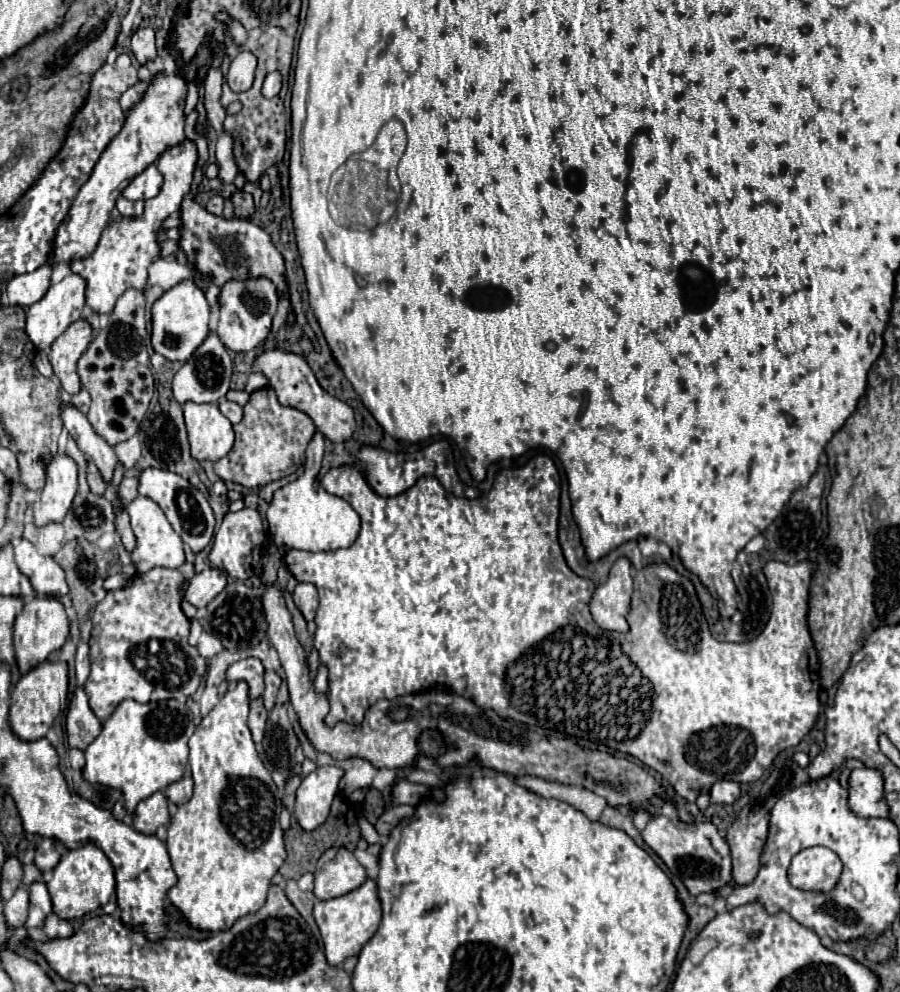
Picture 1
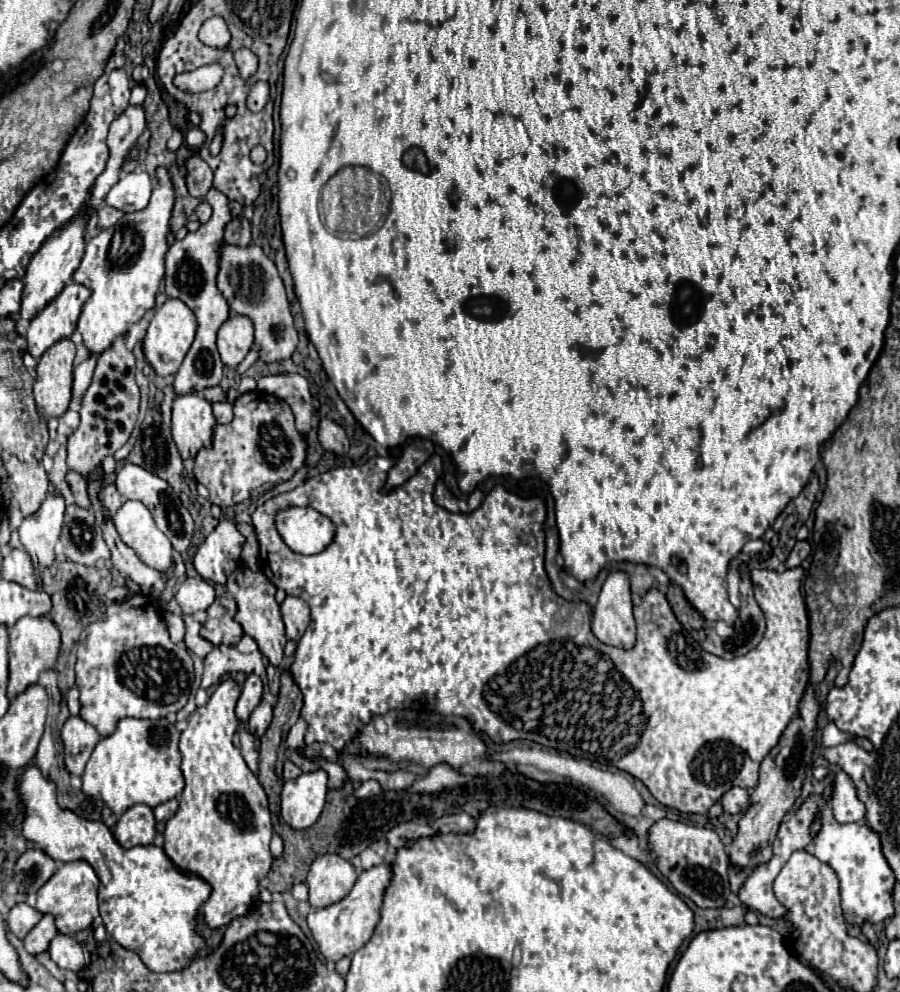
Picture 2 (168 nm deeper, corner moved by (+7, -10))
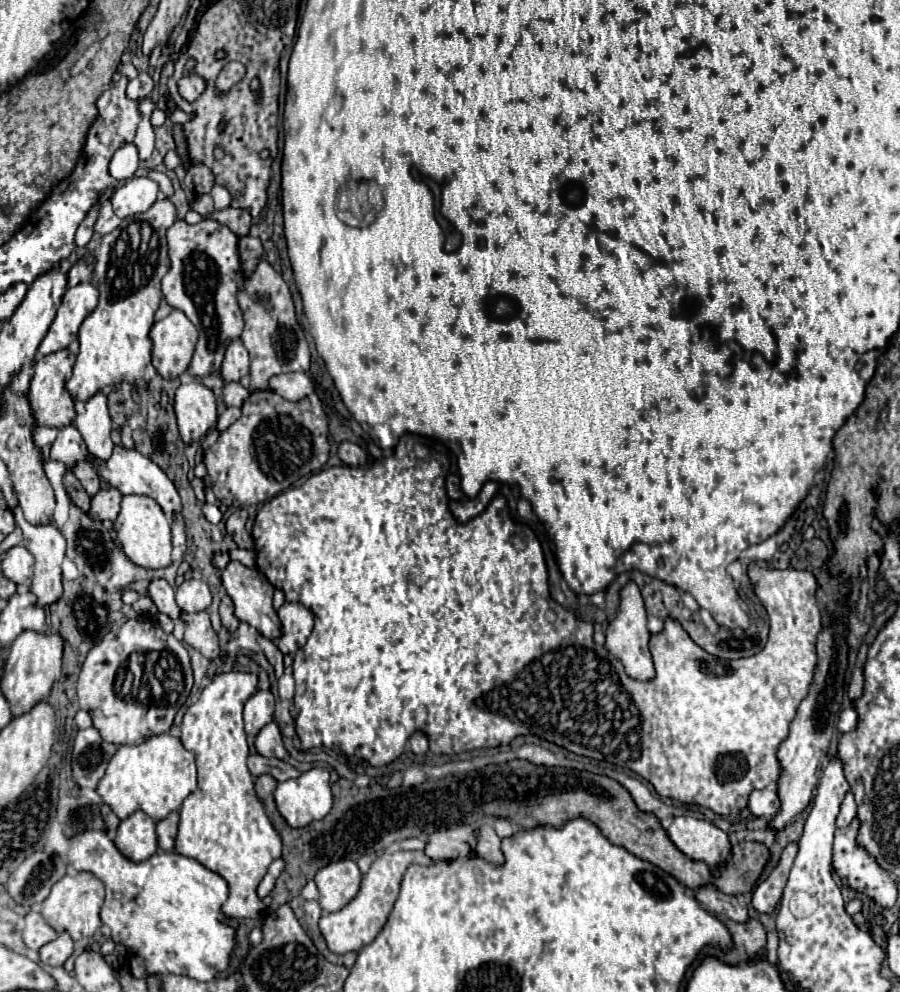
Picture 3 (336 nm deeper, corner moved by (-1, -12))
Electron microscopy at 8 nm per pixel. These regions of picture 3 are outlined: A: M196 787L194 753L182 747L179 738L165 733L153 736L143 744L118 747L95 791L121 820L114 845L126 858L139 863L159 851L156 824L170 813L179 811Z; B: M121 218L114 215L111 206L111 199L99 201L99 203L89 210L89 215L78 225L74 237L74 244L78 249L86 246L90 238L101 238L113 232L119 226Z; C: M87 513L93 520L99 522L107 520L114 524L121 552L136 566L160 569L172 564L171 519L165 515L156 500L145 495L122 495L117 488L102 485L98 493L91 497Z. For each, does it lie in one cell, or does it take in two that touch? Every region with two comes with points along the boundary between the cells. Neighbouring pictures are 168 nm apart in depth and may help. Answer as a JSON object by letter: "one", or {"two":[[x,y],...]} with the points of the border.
{"A":{"two":[[121,820],[134,811],[141,810],[156,823]]},"B":{"two":[[98,204],[97,217],[92,227],[95,235]]},"C":{"two":[[122,495],[119,512],[115,517],[114,523]]}}

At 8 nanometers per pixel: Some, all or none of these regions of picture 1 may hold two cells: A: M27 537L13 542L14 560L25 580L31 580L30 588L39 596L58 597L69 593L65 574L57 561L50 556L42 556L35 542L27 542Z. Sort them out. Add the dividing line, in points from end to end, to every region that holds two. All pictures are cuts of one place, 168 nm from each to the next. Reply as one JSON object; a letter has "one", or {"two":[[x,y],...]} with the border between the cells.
{"A":"one"}

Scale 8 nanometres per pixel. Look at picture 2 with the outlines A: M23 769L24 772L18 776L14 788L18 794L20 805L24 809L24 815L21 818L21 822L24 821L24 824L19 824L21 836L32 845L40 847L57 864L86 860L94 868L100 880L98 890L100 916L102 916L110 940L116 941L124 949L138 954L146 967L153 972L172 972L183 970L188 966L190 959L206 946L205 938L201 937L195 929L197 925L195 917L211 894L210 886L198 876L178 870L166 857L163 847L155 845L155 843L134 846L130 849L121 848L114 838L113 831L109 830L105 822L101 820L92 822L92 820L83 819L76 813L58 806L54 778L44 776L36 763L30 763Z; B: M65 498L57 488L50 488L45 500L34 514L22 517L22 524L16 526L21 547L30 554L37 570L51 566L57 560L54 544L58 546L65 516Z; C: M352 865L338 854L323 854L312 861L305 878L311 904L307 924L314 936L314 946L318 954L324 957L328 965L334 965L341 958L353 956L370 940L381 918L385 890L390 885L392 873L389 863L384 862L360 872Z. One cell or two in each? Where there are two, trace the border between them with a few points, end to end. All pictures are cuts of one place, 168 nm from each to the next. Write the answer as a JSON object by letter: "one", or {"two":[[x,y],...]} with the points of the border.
{"A":"one","B":"one","C":{"two":[[358,871],[353,886],[344,897],[324,907],[311,909]]}}

